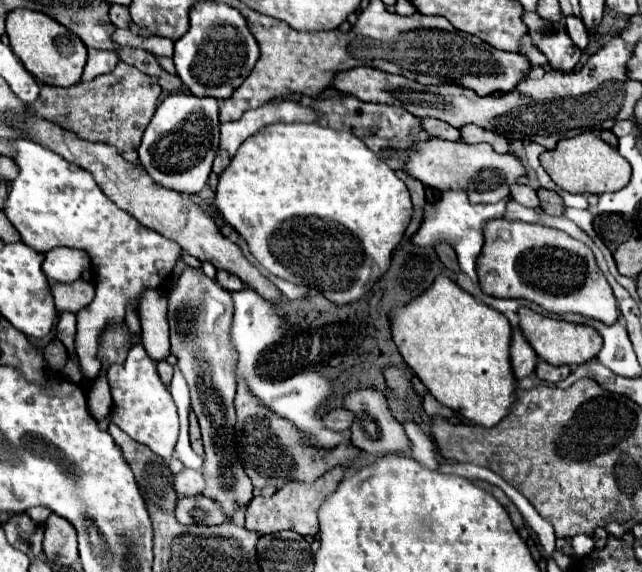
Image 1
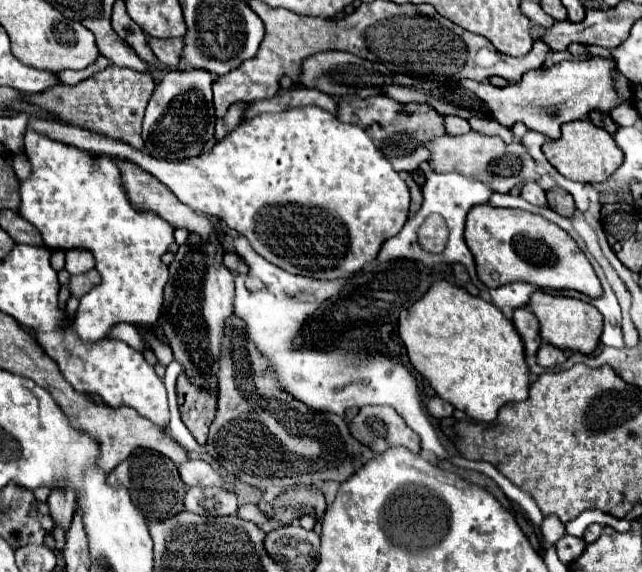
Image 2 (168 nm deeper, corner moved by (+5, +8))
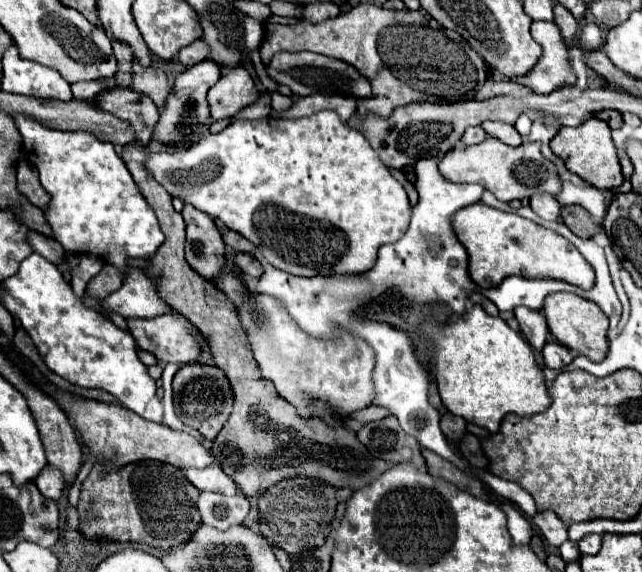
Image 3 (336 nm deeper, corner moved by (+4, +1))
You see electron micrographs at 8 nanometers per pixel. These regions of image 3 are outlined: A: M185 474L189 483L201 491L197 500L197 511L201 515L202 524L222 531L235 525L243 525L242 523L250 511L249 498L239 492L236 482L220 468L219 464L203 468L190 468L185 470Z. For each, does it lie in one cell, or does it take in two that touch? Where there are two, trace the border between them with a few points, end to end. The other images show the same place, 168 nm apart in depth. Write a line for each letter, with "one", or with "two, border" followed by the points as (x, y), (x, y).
A: two, border (201, 492), (212, 490), (226, 495), (239, 493)

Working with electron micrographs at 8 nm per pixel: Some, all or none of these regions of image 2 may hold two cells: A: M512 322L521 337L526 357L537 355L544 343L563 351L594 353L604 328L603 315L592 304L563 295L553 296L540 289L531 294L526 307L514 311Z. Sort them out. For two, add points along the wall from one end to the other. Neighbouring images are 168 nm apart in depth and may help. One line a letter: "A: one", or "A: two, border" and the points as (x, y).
A: two, border (527, 306), (537, 320), (538, 335), (543, 343)

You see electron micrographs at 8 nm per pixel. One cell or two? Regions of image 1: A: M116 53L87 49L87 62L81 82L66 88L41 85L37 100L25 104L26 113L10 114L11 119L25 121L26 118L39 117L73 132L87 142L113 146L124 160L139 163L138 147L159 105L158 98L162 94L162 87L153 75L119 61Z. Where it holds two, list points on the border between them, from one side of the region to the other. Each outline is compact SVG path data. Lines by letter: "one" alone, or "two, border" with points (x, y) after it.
A: two, border (119, 61), (111, 71), (101, 73), (94, 79), (81, 81)

